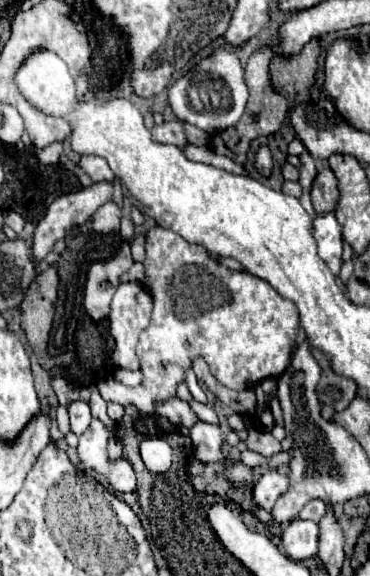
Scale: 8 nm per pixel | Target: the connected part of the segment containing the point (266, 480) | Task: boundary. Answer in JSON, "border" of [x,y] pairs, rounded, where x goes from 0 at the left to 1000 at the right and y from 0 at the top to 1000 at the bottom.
{"border":[[[730,814],[719,818],[686,842],[681,859],[686,859],[686,873],[719,887],[730,887],[746,873],[746,866],[757,859],[768,859],[768,852],[778,852],[778,821],[751,818],[751,814]]]}

